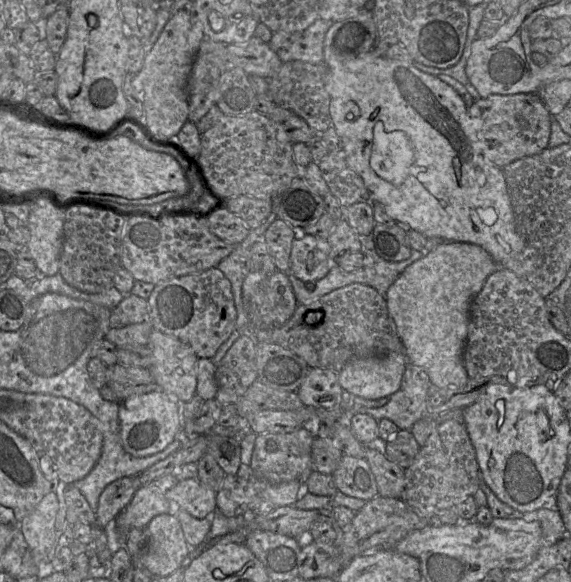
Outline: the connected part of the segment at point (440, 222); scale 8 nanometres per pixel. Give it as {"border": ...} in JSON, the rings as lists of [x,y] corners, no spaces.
{"border":[[[372,52],[361,53],[342,63],[327,67],[326,90],[330,95],[329,112],[336,133],[341,139],[349,167],[364,181],[373,201],[383,204],[385,211],[397,224],[422,233],[425,237],[440,238],[443,241],[466,242],[485,249],[497,264],[515,257],[523,248],[516,229],[516,219],[505,181],[503,168],[511,162],[535,155],[548,147],[552,117],[545,107],[540,93],[513,95],[493,94],[474,101],[467,107],[459,94],[437,76],[424,73],[407,61],[376,56]]]}

